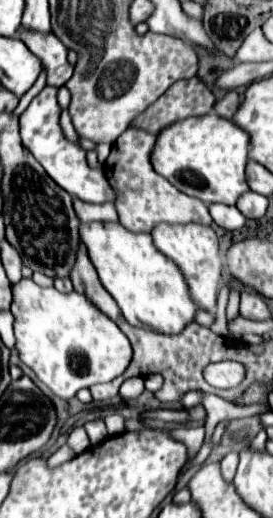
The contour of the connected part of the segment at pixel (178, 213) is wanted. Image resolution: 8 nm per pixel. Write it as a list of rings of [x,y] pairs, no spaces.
[[[129,127],[113,143],[111,155],[105,161],[105,175],[117,193],[115,207],[121,225],[133,233],[151,233],[159,223],[211,225],[213,219],[203,201],[197,201],[195,197],[181,193],[165,177],[155,173],[151,165],[151,151],[155,147],[155,141],[157,141],[155,135],[137,127]]]

